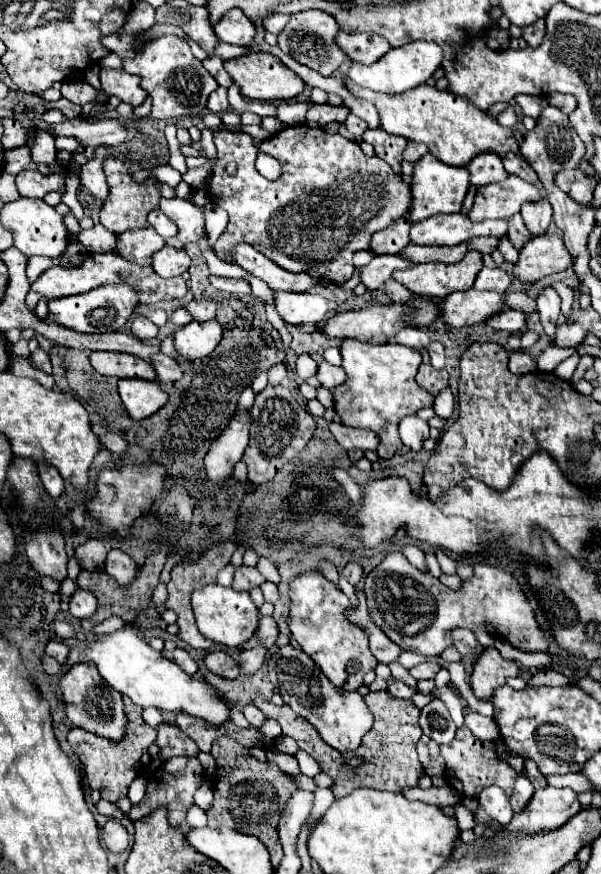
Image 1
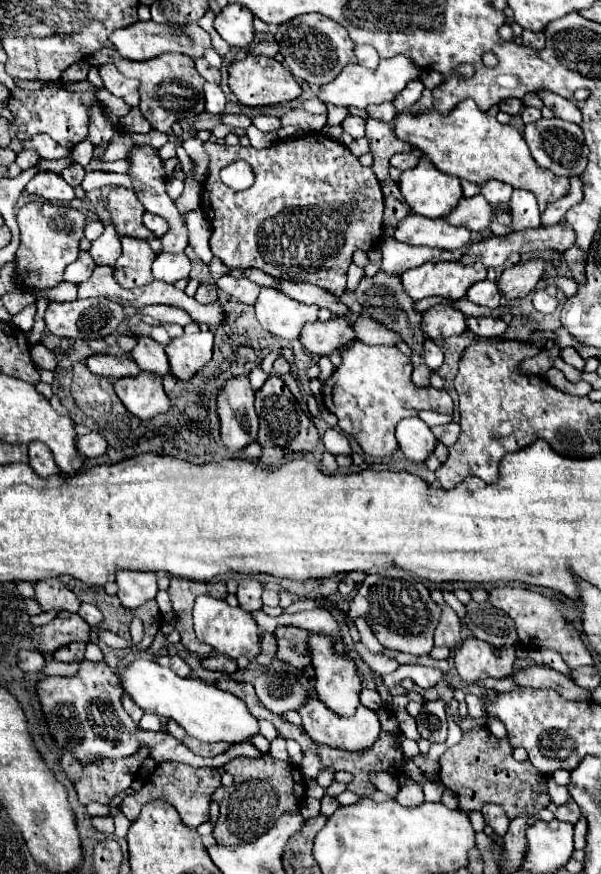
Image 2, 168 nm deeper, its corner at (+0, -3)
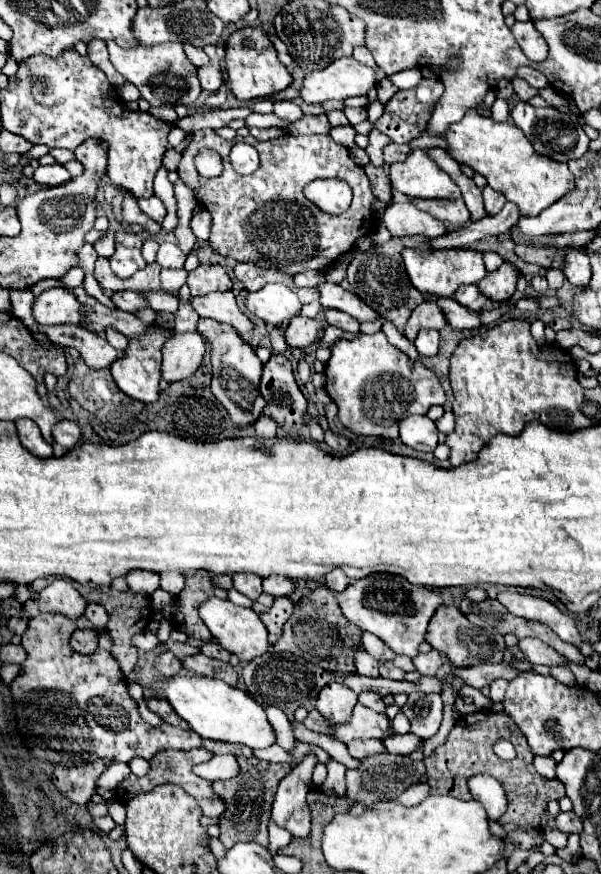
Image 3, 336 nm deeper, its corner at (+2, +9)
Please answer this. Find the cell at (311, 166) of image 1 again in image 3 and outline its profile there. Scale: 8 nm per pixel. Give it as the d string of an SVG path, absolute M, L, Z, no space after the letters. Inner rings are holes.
M198 130L192 136L192 142L188 146L188 150L182 154L182 162L178 166L178 174L180 178L186 180L186 184L196 192L198 202L204 204L204 208L212 214L212 232L210 232L210 244L212 248L222 254L222 256L230 256L238 262L254 262L258 266L264 268L274 268L274 270L290 270L286 274L296 274L294 270L318 270L322 272L324 268L328 268L334 260L338 260L342 254L346 254L348 250L354 248L354 242L366 234L370 234L370 230L374 228L376 222L376 212L372 210L372 202L376 200L376 196L372 194L370 188L370 180L364 172L362 166L358 166L352 158L346 146L336 144L330 134L310 134L310 136L292 136L292 134L284 134L280 138L274 140L266 140L260 142L252 136L236 136L236 142L246 142L252 144L258 154L260 154L260 168L256 170L256 174L250 176L238 176L230 162L228 162L228 152L230 152L230 142L220 138L214 130ZM204 148L212 148L214 152L218 152L222 156L224 162L224 172L216 178L202 178L196 172L194 166L194 156L204 150ZM316 178L342 178L346 180L352 190L354 190L354 200L350 204L350 208L344 214L332 216L322 212L314 202L310 202L304 196L304 186L310 184Z

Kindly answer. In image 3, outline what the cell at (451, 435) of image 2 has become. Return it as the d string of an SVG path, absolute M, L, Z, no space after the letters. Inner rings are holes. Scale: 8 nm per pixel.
M446 411L446 414L436 421L436 427L442 434L452 434L456 428L454 414L450 411Z

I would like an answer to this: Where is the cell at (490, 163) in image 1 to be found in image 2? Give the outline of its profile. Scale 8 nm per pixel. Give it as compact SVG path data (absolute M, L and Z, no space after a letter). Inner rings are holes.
M486 182L486 186L482 186L482 194L492 206L506 206L510 202L512 186L506 186L504 182Z

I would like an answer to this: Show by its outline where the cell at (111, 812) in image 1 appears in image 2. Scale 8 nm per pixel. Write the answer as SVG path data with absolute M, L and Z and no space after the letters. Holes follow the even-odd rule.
M92 818L92 826L106 836L114 834L114 820L112 818Z

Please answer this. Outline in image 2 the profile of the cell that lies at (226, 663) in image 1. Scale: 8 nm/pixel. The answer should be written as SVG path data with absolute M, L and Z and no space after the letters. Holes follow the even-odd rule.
M210 654L202 660L202 666L208 668L208 670L216 670L216 672L222 672L222 674L234 674L238 670L236 666L236 660L232 658L226 658L222 654Z

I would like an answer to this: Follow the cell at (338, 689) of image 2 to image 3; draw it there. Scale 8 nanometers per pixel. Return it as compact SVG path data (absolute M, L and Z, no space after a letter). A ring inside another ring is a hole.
M332 682L320 690L316 708L328 718L330 722L346 722L352 716L352 708L358 702L358 696L354 690L348 690L348 686Z

